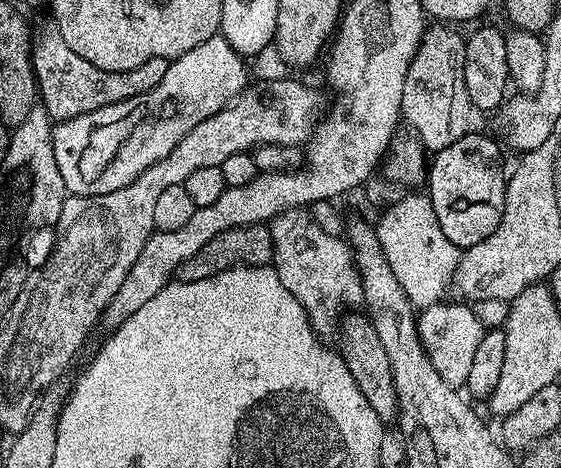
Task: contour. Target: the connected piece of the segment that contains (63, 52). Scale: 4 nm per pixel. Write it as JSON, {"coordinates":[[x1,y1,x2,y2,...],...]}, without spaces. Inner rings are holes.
{"coordinates":[[44,17,40,24,31,28,32,33,32,68,36,74,36,90,39,106,54,121,73,119,82,113,94,113,94,109,102,109,106,105,114,105,118,101,126,101,130,97,138,97,162,77,166,77,169,60,162,57,150,57,138,69,125,71,107,71,98,69,98,65,90,65,62,41,60,30,51,17]]}

